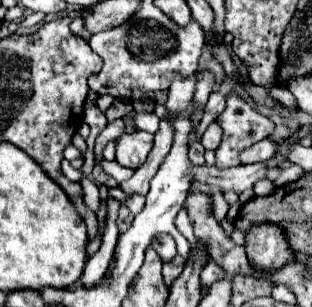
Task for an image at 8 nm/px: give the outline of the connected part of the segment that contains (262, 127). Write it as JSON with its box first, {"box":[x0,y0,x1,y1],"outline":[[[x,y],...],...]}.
{"box":[216,91,274,169],"outline":[[[236,91],[226,95],[226,109],[218,115],[216,123],[222,129],[222,143],[216,149],[216,167],[232,169],[240,167],[240,153],[274,133],[274,123],[260,115],[244,97]]]}

